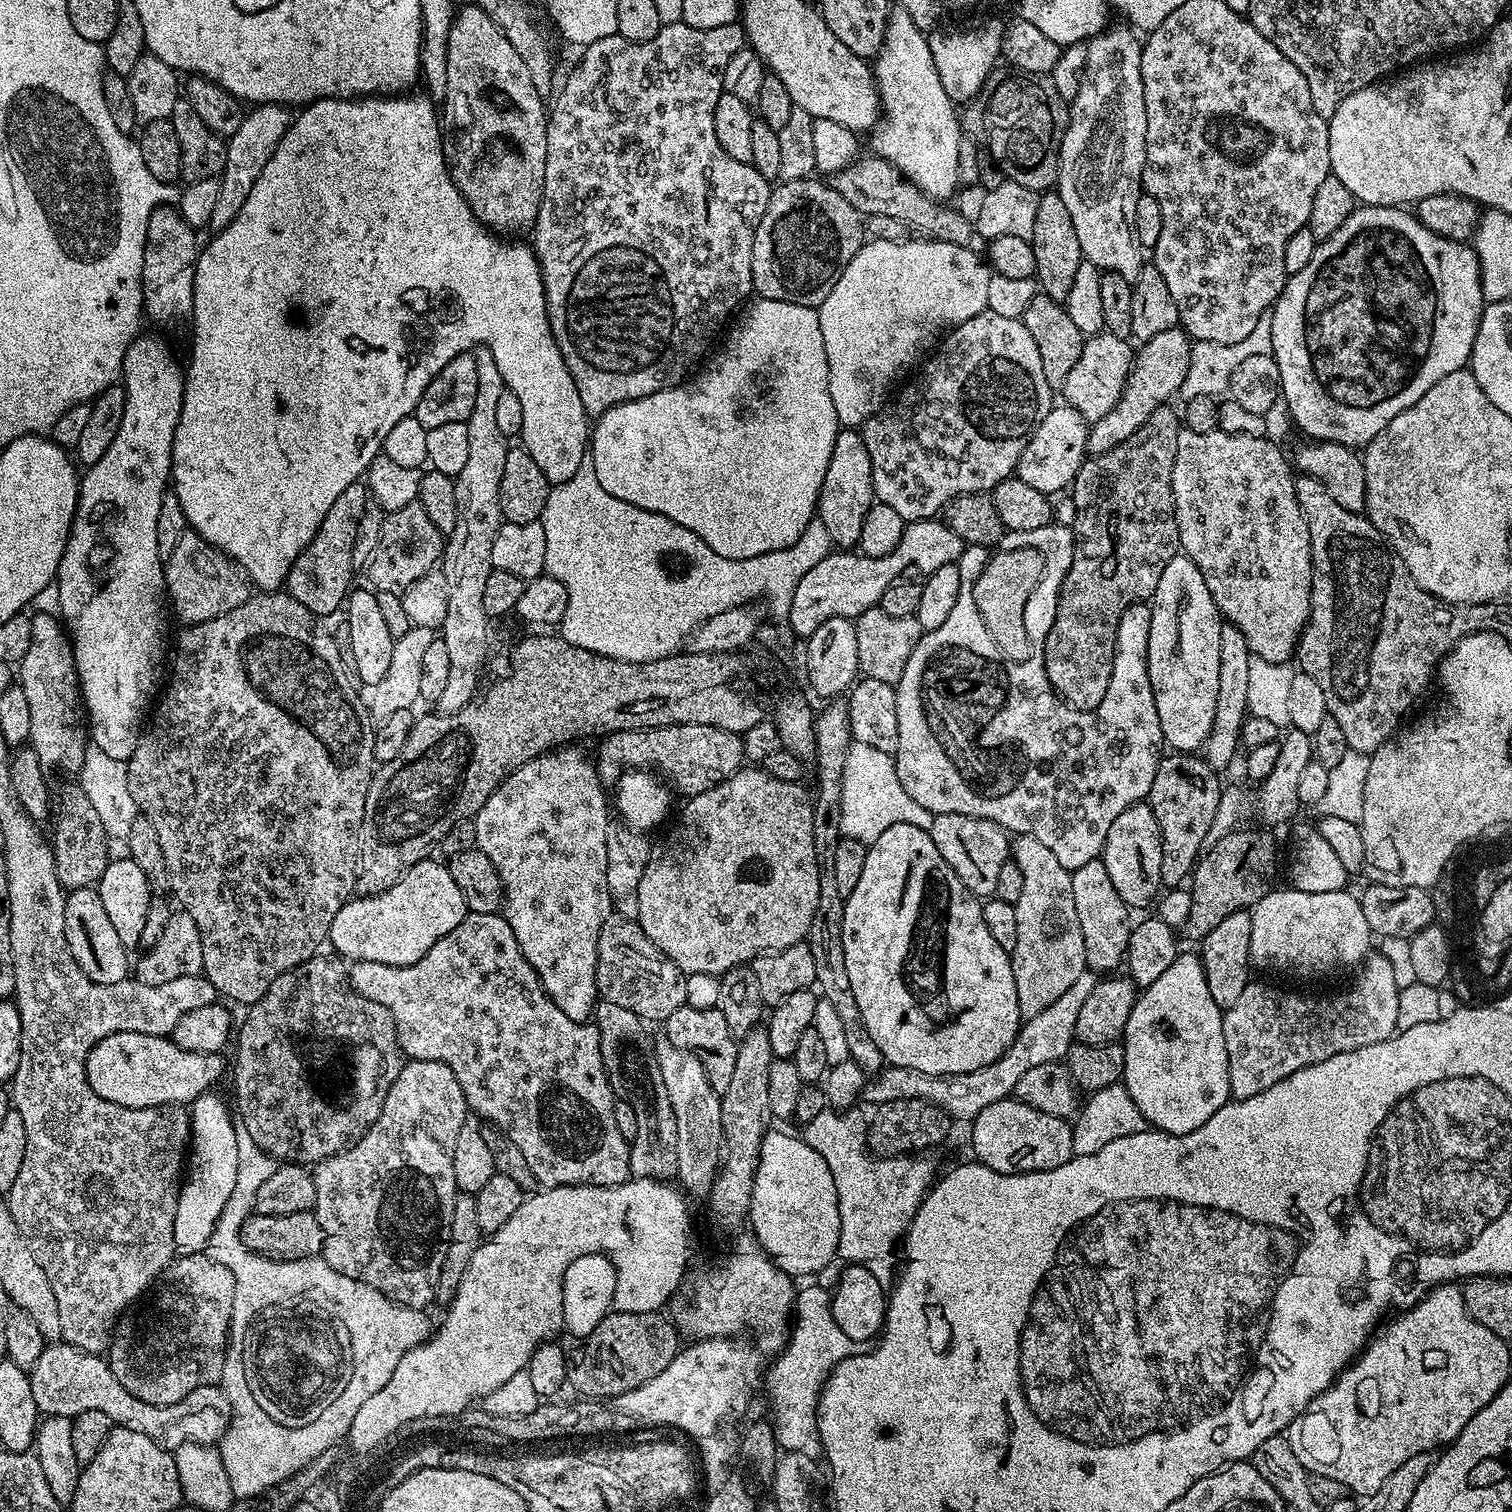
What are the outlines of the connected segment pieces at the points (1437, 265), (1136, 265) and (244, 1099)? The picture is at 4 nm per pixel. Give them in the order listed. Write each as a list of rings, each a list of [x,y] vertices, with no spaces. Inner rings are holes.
[[[1390,204],[1357,206],[1350,214],[1350,218],[1346,218],[1346,222],[1342,222],[1342,226],[1338,226],[1338,230],[1330,234],[1330,238],[1317,243],[1314,258],[1310,258],[1305,268],[1298,270],[1298,274],[1288,277],[1282,294],[1270,309],[1271,356],[1278,362],[1282,400],[1283,403],[1288,403],[1288,412],[1292,415],[1293,422],[1298,427],[1304,428],[1305,434],[1308,435],[1305,437],[1316,442],[1329,440],[1335,444],[1344,444],[1353,450],[1367,446],[1376,437],[1377,432],[1386,430],[1386,426],[1390,426],[1390,422],[1394,422],[1394,418],[1402,414],[1402,410],[1414,406],[1414,402],[1418,402],[1418,398],[1422,398],[1422,394],[1426,394],[1430,386],[1446,378],[1446,374],[1461,371],[1471,361],[1474,338],[1478,334],[1480,315],[1484,313],[1485,303],[1480,281],[1480,263],[1476,257],[1475,247],[1439,236],[1434,230],[1428,229],[1407,207]]]
[[[1109,26],[1087,41],[1088,57],[1084,67],[1084,77],[1080,83],[1078,94],[1070,101],[1068,129],[1064,132],[1060,143],[1058,191],[1062,202],[1066,202],[1066,210],[1070,210],[1070,218],[1074,218],[1074,234],[1078,234],[1078,246],[1082,250],[1084,260],[1093,263],[1096,268],[1106,272],[1117,272],[1122,274],[1122,278],[1133,281],[1146,263],[1146,257],[1144,257],[1146,250],[1138,242],[1138,234],[1134,230],[1134,210],[1138,207],[1138,198],[1142,195],[1144,163],[1146,162],[1146,98],[1142,94],[1142,40],[1131,27],[1123,27]]]
[[[317,954],[310,957],[306,962],[294,966],[294,970],[286,970],[262,994],[262,998],[257,1004],[251,1005],[244,1016],[244,1021],[239,1021],[238,1031],[234,1036],[234,1048],[236,1044],[236,1108],[239,1123],[254,1138],[254,1142],[263,1150],[266,1155],[271,1156],[277,1162],[287,1162],[289,1164],[303,1164],[314,1166],[320,1160],[325,1160],[331,1156],[336,1156],[345,1148],[356,1143],[364,1132],[378,1118],[382,1110],[382,1102],[394,1082],[398,1078],[400,1069],[404,1067],[406,1060],[400,1050],[398,1034],[394,1026],[394,1020],[390,1018],[390,1012],[386,1006],[378,1006],[378,1002],[370,1002],[370,998],[362,998],[352,988],[348,981],[348,973],[343,963],[335,964],[332,960],[327,960],[324,954]]]

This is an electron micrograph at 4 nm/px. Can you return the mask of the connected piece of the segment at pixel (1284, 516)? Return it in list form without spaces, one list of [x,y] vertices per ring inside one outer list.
[[[1181,427],[1178,434],[1178,454],[1174,454],[1172,497],[1176,507],[1180,552],[1189,556],[1194,562],[1194,566],[1198,566],[1198,570],[1202,570],[1202,578],[1206,578],[1206,587],[1210,589],[1210,598],[1214,598],[1221,617],[1229,625],[1232,623],[1237,628],[1235,631],[1242,637],[1243,643],[1248,645],[1251,655],[1261,656],[1266,662],[1286,664],[1296,656],[1296,645],[1300,643],[1300,635],[1304,633],[1304,628],[1308,625],[1308,615],[1312,613],[1312,566],[1314,561],[1308,517],[1305,509],[1300,506],[1298,480],[1297,477],[1292,477],[1293,465],[1290,463],[1289,457],[1288,460],[1284,457],[1283,450],[1274,441],[1268,439],[1267,435],[1226,434],[1219,430],[1210,434],[1194,434],[1194,430]]]

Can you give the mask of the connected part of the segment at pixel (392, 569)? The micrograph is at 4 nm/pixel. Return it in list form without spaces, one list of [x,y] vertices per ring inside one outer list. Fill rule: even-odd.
[[[419,503],[402,506],[402,510],[394,510],[385,515],[382,530],[378,534],[378,546],[374,546],[366,571],[367,583],[376,592],[395,592],[403,594],[418,578],[433,571],[442,560],[442,537],[430,522],[426,510]]]

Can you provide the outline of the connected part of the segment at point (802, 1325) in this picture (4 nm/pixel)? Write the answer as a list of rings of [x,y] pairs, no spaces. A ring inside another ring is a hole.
[[[808,1282],[797,1291],[794,1301],[794,1319],[790,1324],[787,1344],[775,1357],[772,1369],[767,1369],[763,1391],[768,1391],[768,1404],[772,1407],[770,1423],[776,1429],[777,1445],[784,1452],[797,1452],[813,1458],[821,1455],[820,1431],[816,1421],[816,1408],[820,1404],[820,1391],[828,1375],[838,1362],[857,1355],[858,1345],[838,1327],[832,1313],[832,1294],[820,1284]]]

